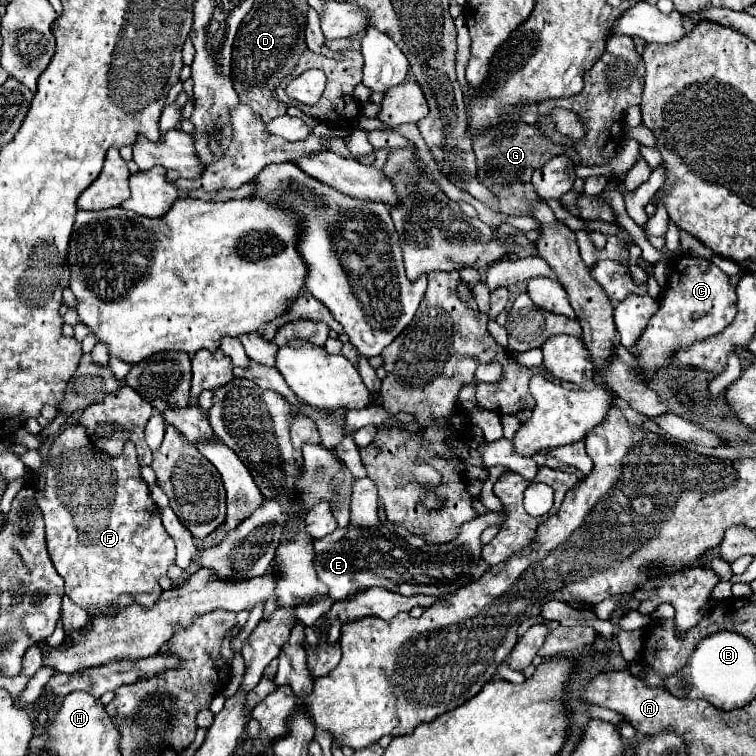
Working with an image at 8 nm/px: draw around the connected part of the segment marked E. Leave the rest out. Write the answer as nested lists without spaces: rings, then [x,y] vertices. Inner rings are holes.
[[[488,510],[486,514],[478,514],[474,520],[468,520],[458,528],[458,536],[450,542],[442,544],[422,544],[416,548],[410,546],[404,538],[400,542],[400,536],[394,532],[392,524],[386,526],[372,526],[372,528],[362,528],[362,526],[346,526],[346,528],[336,528],[332,534],[312,540],[314,548],[314,568],[318,580],[322,580],[328,586],[326,596],[318,596],[314,600],[302,602],[302,604],[314,604],[322,598],[334,598],[334,600],[344,600],[348,594],[354,594],[358,588],[372,588],[380,586],[390,592],[398,592],[404,596],[450,596],[464,584],[468,584],[478,568],[480,562],[480,550],[482,542],[480,536],[488,526],[500,526],[506,520],[506,510],[492,512]]]

